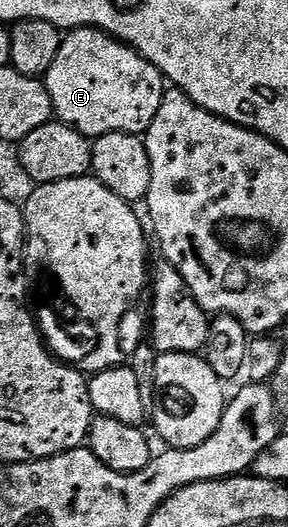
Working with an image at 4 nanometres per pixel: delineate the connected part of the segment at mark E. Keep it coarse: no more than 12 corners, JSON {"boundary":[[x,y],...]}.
{"boundary":[[94,27],[63,38],[44,82],[87,137],[141,136],[168,90]]}

